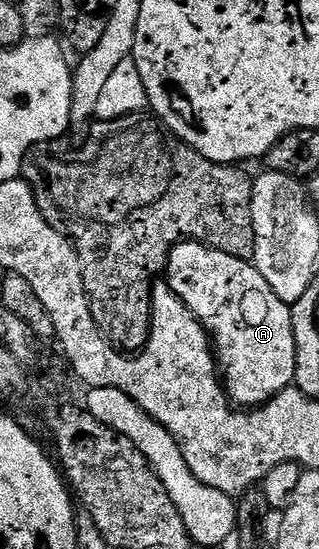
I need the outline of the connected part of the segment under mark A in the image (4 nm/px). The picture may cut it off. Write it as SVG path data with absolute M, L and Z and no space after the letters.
M184 241L169 253L165 282L207 328L227 397L236 408L261 407L294 384L297 345L291 307L273 293L254 262Z

